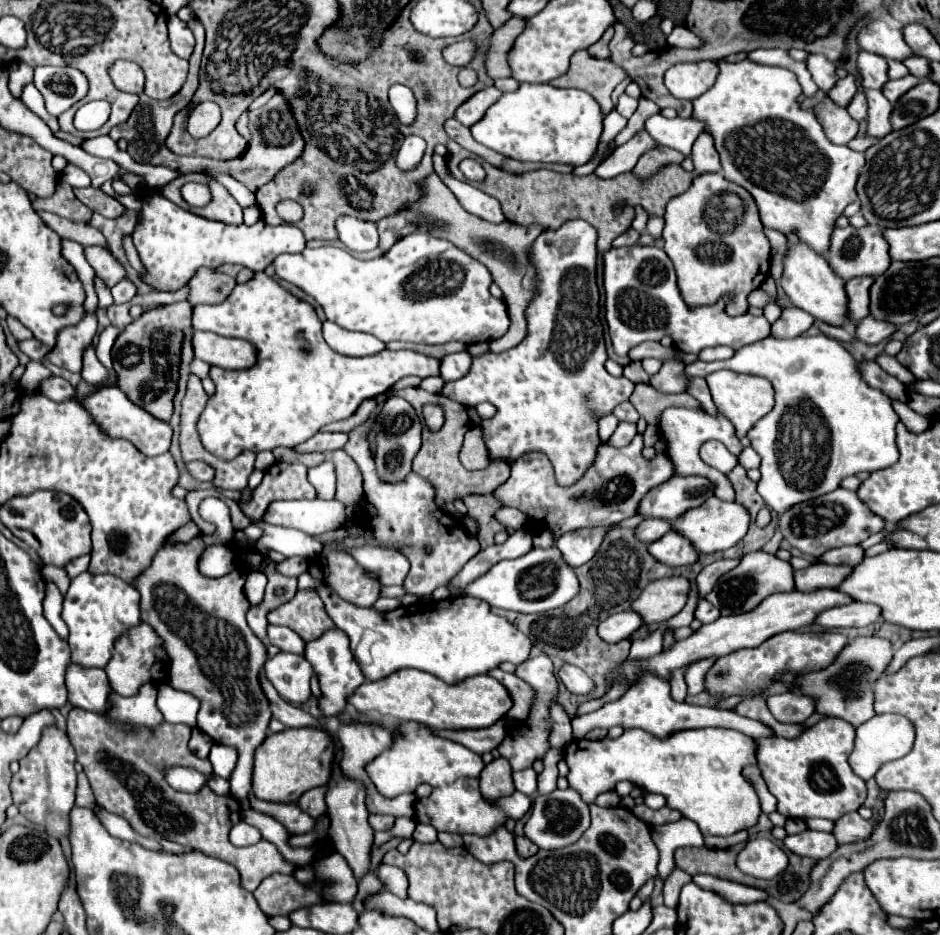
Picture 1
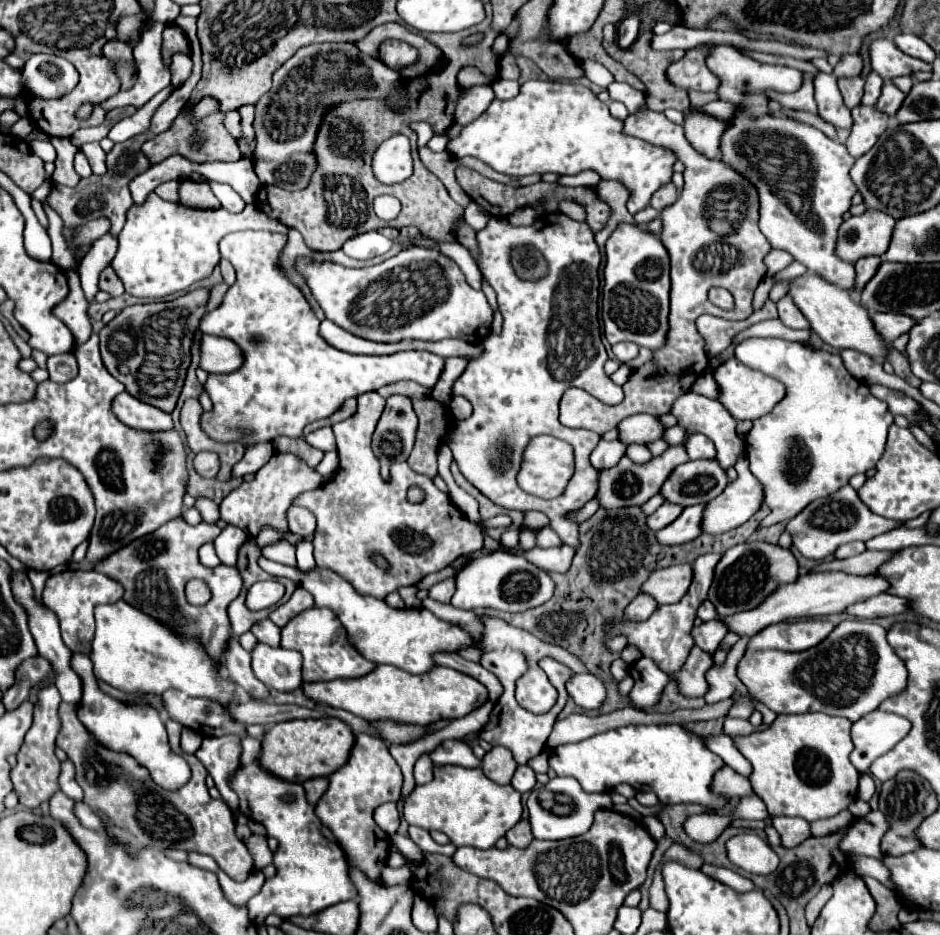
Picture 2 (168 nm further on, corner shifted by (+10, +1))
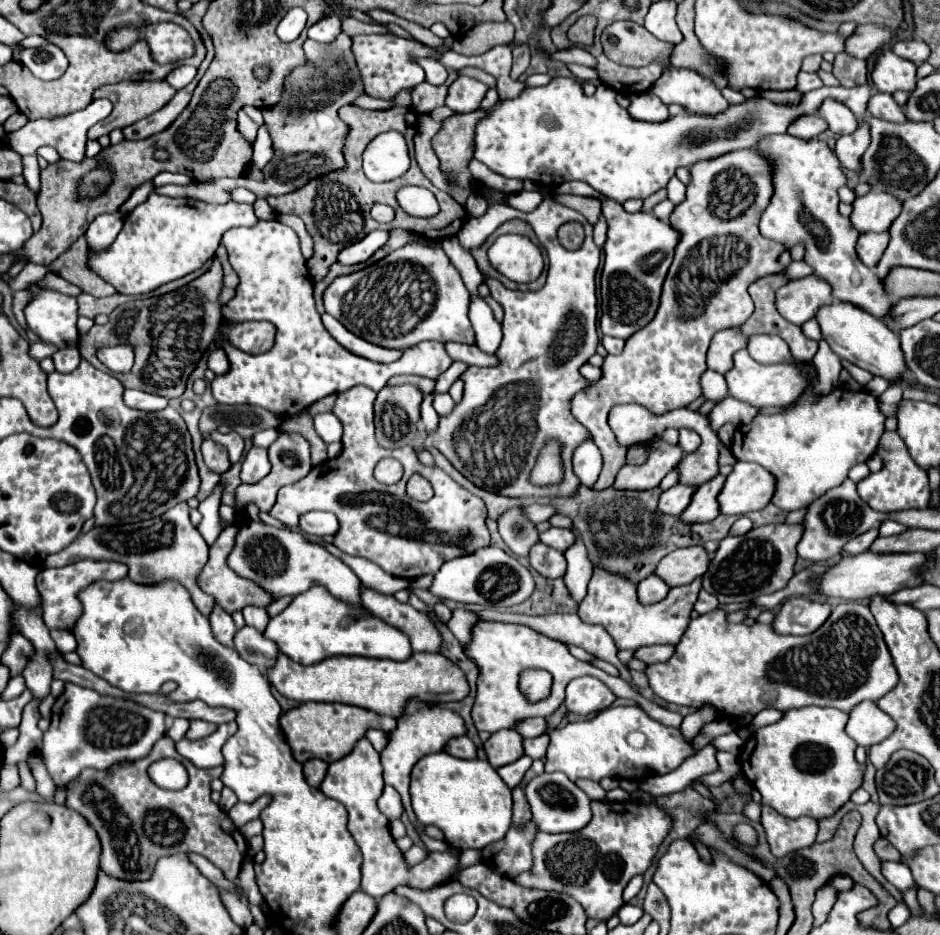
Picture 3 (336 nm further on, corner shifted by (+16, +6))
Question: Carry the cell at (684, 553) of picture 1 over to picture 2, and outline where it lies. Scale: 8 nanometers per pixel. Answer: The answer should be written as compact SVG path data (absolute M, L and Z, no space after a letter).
M706 504L684 508L684 512L672 524L668 524L666 528L656 532L658 542L684 544L684 542L698 538L702 534L702 510L704 508L706 508Z

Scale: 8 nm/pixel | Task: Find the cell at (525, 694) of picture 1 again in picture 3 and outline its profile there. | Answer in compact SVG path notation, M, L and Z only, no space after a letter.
M366 587L362 589L362 603L388 625L404 631L414 653L440 653L442 635L428 615L416 611L408 603L400 603L390 595L380 595Z

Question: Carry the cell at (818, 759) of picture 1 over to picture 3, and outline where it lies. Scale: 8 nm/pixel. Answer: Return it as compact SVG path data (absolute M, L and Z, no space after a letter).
M804 707L804 709L792 709L792 711L784 713L780 721L776 721L776 723L772 723L772 725L768 725L768 727L762 727L760 731L756 731L754 737L744 743L742 753L738 755L738 759L740 759L740 767L742 767L744 777L760 791L762 803L764 803L764 805L770 805L770 807L776 809L780 815L790 817L790 819L804 817L804 815L806 815L806 817L814 817L814 819L824 819L824 817L834 815L834 813L850 799L852 791L856 791L856 789L862 785L862 775L864 775L864 767L860 767L860 765L856 763L856 759L854 759L856 743L854 743L854 741L846 735L846 731L844 731L846 721L848 721L848 715L842 713L842 711L838 711L838 709L828 709L828 707Z

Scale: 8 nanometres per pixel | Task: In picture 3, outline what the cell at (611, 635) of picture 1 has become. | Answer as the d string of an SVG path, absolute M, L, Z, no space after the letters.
M650 575L638 583L638 599L642 605L652 605L652 603L662 601L668 595L668 591L670 589L656 575Z

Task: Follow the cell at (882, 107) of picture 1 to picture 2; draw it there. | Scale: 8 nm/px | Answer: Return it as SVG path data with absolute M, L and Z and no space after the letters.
M856 106L852 108L852 118L854 126L846 142L846 148L854 158L860 158L878 142L880 134L886 130L890 122L890 116L882 114L874 106Z

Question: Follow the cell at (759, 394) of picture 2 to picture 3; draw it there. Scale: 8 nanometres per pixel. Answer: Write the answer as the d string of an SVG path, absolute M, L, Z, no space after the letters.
M746 349L738 351L734 355L734 367L724 375L726 383L728 383L728 391L734 399L744 401L760 411L764 409L776 409L776 407L784 407L788 403L792 403L802 389L806 387L806 381L802 379L800 371L788 363L780 363L780 365L760 365L756 363Z

